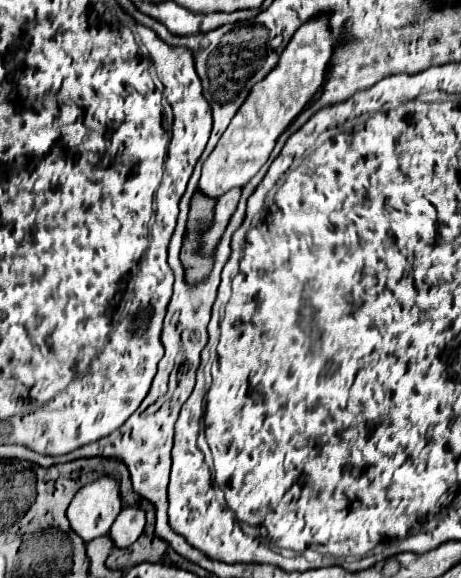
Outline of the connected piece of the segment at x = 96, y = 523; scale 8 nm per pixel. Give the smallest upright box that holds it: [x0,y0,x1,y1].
[67,477,121,542]

